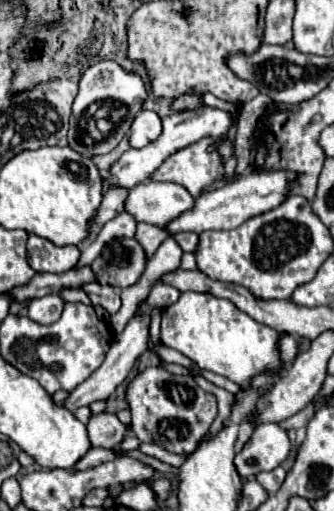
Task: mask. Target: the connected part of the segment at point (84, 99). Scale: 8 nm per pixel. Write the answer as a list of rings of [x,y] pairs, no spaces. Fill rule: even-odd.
[[[102,60],[98,64],[90,66],[84,72],[84,76],[80,80],[80,92],[78,92],[78,96],[74,100],[74,106],[72,106],[72,118],[82,118],[84,112],[88,110],[88,106],[92,102],[98,102],[98,100],[116,100],[118,104],[126,106],[126,110],[124,110],[124,114],[120,118],[120,128],[114,132],[114,138],[110,138],[110,142],[108,142],[108,150],[112,150],[118,144],[118,140],[130,130],[134,116],[144,108],[144,98],[146,96],[148,96],[148,88],[146,88],[146,84],[144,84],[144,80],[142,80],[142,76],[138,72],[128,72],[118,62]]]

